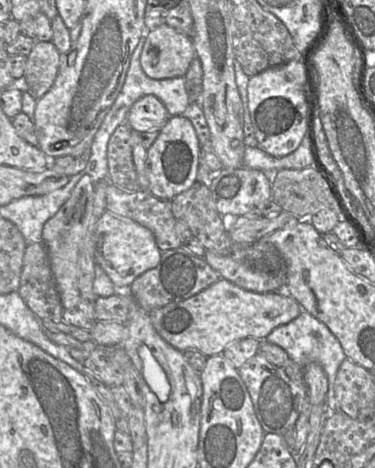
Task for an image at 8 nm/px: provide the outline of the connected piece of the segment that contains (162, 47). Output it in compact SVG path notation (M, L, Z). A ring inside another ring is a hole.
M163 24L147 33L140 63L151 79L167 79L185 77L195 57L191 38Z

